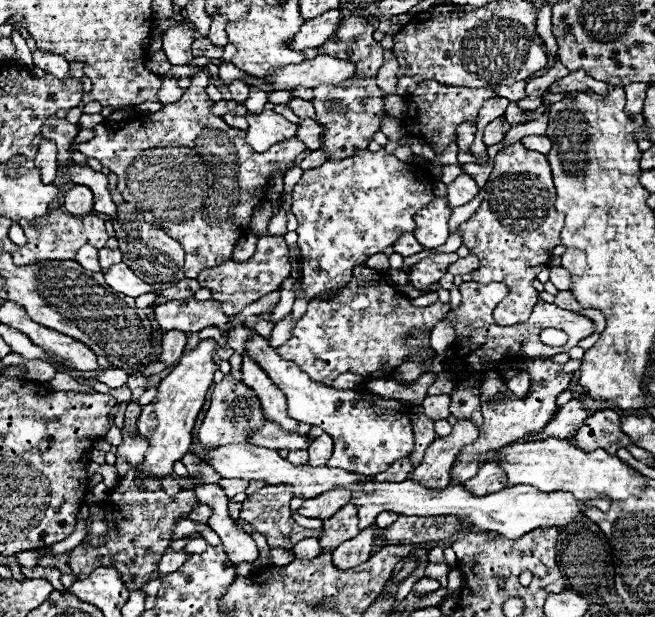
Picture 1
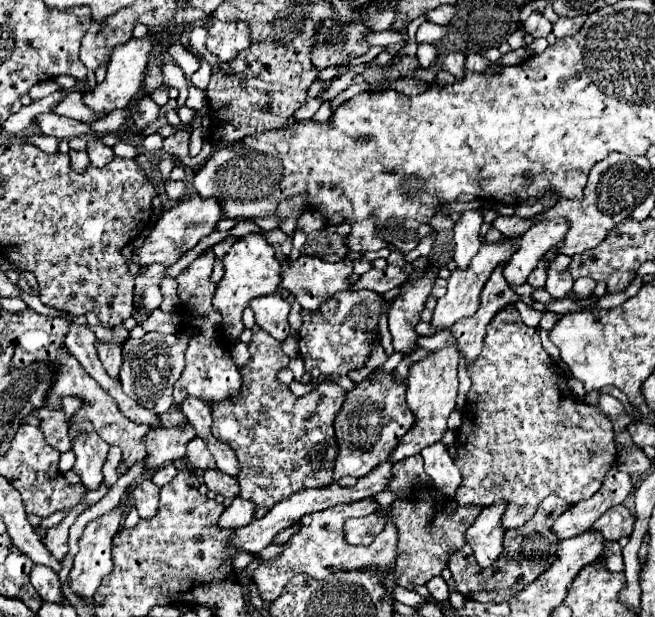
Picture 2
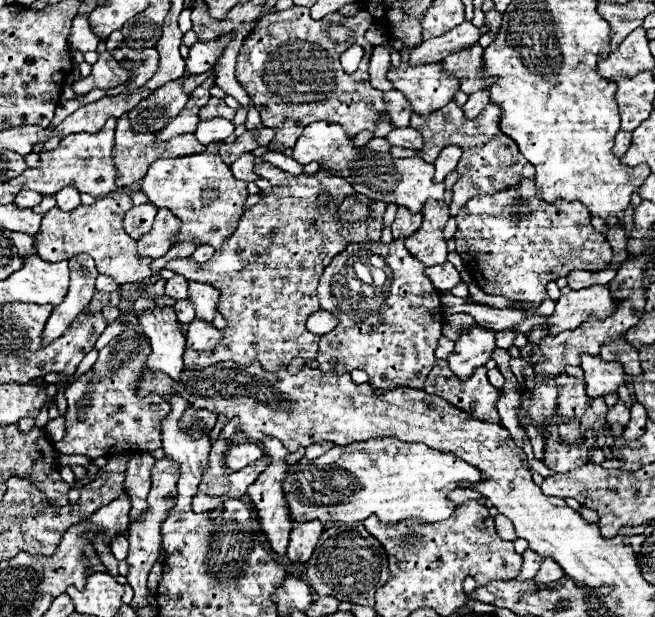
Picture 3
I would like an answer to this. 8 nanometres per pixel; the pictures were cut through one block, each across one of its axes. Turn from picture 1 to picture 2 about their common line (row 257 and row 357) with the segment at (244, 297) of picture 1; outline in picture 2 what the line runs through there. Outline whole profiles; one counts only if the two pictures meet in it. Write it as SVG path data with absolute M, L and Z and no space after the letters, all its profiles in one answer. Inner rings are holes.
M260 330L252 336L250 342L252 360L248 366L240 370L242 374L242 390L238 400L224 400L220 404L212 406L212 434L216 440L226 442L230 448L234 448L236 458L240 460L240 496L248 498L256 504L256 518L262 518L278 500L284 500L300 490L306 488L322 488L332 484L332 464L338 456L338 444L334 434L334 418L336 412L340 412L344 404L346 392L334 384L334 382L322 382L318 388L314 388L308 396L294 396L288 386L282 386L276 380L276 372L280 368L287 368L290 358L282 352L282 344L272 340L268 332Z

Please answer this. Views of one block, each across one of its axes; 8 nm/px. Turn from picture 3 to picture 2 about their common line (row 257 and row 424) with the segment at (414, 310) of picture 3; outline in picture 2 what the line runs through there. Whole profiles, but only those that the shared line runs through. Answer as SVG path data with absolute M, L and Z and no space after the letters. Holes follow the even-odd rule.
M372 372L368 380L356 384L336 416L336 438L340 454L334 464L334 482L342 476L364 478L372 468L384 464L394 452L400 438L412 428L414 416L404 400L404 386L396 384L392 374Z

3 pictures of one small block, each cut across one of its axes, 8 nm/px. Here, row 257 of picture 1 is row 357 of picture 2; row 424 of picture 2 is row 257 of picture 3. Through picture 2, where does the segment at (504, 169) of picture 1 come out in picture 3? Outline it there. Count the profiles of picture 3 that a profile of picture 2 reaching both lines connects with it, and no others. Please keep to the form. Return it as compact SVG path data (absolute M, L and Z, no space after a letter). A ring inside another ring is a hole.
M524 180L518 188L508 188L506 192L496 192L492 196L476 196L466 202L466 206L456 216L458 230L454 236L470 236L468 240L458 240L456 246L466 246L468 272L474 282L486 292L504 296L512 302L528 302L536 308L546 300L546 284L566 278L572 270L598 272L612 262L612 248L604 234L590 224L590 212L584 204L548 204L536 196L536 186Z

